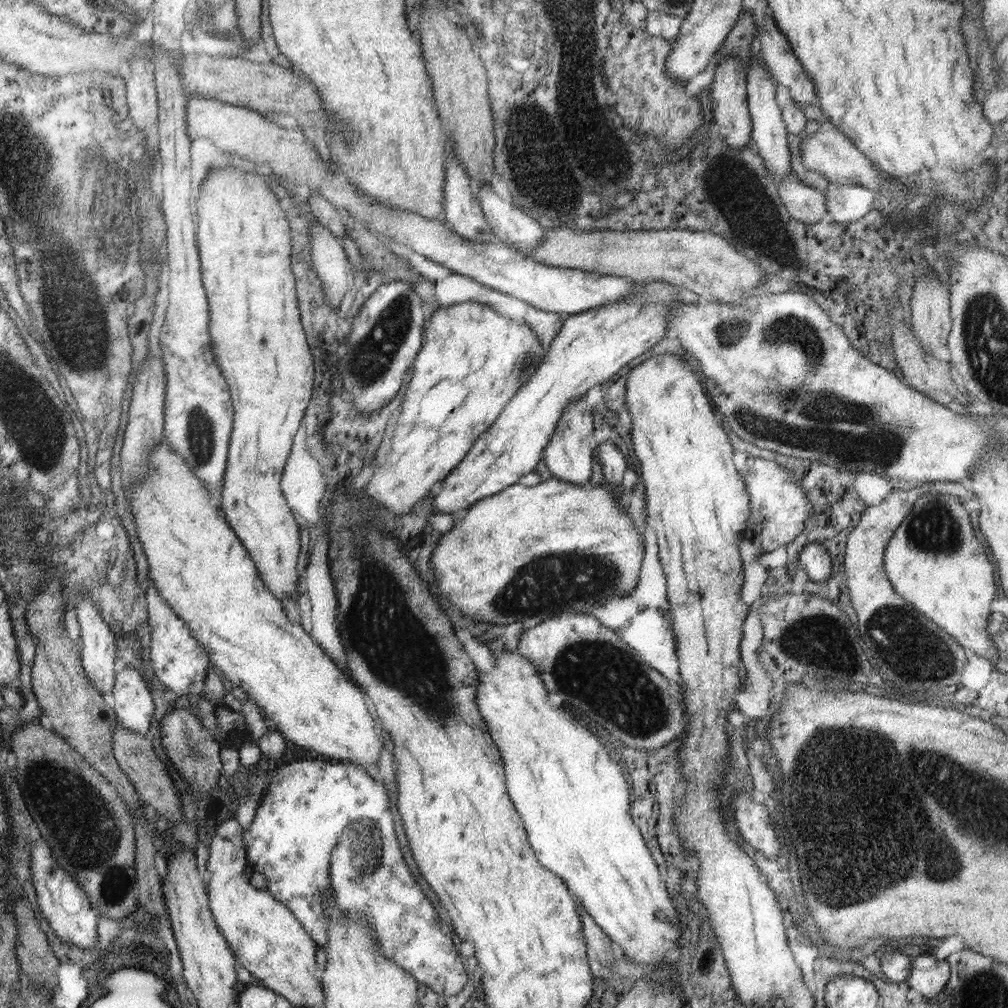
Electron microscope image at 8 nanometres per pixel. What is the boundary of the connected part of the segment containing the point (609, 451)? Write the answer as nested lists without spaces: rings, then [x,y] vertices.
[[[604,442],[598,449],[598,462],[601,465],[602,474],[608,486],[615,488],[617,494],[623,490],[622,482],[627,470],[624,454],[612,442]]]

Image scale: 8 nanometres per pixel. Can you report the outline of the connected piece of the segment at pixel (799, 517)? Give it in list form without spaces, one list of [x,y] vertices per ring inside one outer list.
[[[750,458],[739,474],[750,497],[750,518],[737,543],[748,564],[760,550],[768,553],[791,543],[805,529],[805,522],[812,516],[812,504],[806,500],[806,494],[798,484],[800,478],[776,462]]]

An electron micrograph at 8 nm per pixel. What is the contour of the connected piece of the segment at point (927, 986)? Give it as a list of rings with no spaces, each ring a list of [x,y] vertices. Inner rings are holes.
[[[912,953],[913,967],[907,985],[910,989],[918,991],[924,1001],[934,1001],[940,993],[944,993],[944,987],[951,975],[951,968],[944,960],[938,960],[933,955]]]

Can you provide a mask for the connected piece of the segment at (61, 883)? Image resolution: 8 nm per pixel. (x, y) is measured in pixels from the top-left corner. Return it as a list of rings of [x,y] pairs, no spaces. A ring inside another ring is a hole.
[[[42,840],[32,842],[30,872],[32,872],[32,884],[38,899],[40,912],[42,912],[44,919],[50,922],[50,927],[56,937],[76,946],[76,948],[90,950],[97,944],[97,922],[100,912],[92,904],[87,892],[79,887],[75,878],[68,874],[64,868],[60,868],[56,864],[56,860],[52,860],[50,854],[52,854],[52,850],[46,842],[42,842]]]

